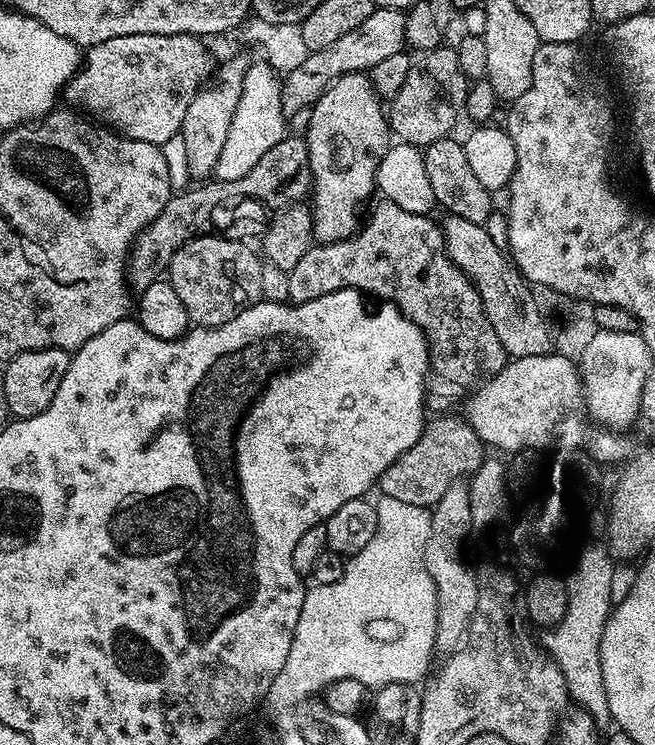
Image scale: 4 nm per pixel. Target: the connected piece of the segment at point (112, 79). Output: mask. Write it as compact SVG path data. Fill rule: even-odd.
M130 34L126 38L106 38L106 42L98 42L87 49L80 67L64 86L63 99L68 99L73 109L122 136L138 142L167 145L167 140L175 141L179 137L182 118L186 118L186 106L192 101L192 95L213 75L214 64L208 61L204 44L201 37L190 34Z

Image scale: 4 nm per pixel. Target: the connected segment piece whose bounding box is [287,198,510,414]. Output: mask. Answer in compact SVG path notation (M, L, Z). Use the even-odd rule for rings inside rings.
M385 198L379 201L372 210L372 221L369 224L367 221L352 236L329 244L313 243L312 248L302 254L294 270L287 272L290 282L288 300L293 304L314 302L314 298L326 298L326 294L334 294L343 288L356 288L377 301L396 304L402 315L418 325L428 342L430 372L437 381L427 387L427 411L444 414L451 409L448 408L451 404L458 403L460 399L461 403L477 385L501 372L510 357L502 342L498 342L498 334L494 334L490 318L486 318L478 290L448 257L443 227L437 221L435 224L431 215L406 212Z

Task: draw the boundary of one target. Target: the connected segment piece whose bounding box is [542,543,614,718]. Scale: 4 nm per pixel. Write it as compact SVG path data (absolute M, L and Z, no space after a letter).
M603 543L588 544L576 556L572 569L566 572L568 605L566 618L547 629L542 647L562 670L568 683L569 697L593 718L608 716L606 686L602 678L602 634L613 610L610 598L610 578L614 567L613 557Z

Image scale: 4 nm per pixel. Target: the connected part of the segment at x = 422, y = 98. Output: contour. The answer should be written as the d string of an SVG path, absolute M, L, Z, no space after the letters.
M441 46L411 61L406 80L387 109L388 126L397 141L417 146L427 146L445 139L456 124L456 115L461 115L462 106L467 100L470 81L467 74L458 66L455 47Z

